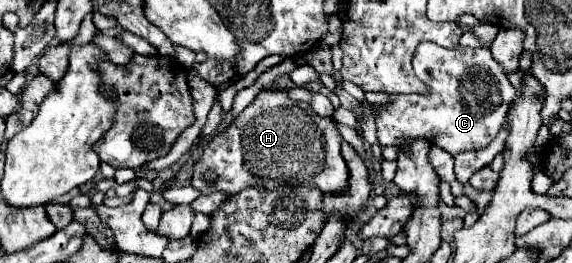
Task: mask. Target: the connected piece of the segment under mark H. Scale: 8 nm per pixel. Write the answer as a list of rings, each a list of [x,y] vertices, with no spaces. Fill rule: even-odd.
[[[261,90],[257,98],[219,134],[215,134],[209,144],[205,146],[201,158],[193,166],[191,184],[201,194],[223,192],[223,194],[237,194],[247,186],[261,186],[261,188],[277,188],[281,184],[289,186],[317,186],[321,192],[341,192],[347,186],[349,170],[345,160],[341,158],[341,134],[337,132],[337,124],[331,118],[317,116],[309,104],[297,104],[289,100],[287,90]],[[213,170],[217,174],[215,184],[207,184],[203,180],[203,172]]]

